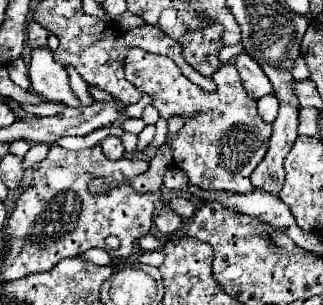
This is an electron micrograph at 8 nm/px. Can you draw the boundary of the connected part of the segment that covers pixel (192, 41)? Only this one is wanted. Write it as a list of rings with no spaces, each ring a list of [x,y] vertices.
[[[210,22],[198,30],[186,32],[178,44],[182,46],[184,60],[202,76],[212,76],[220,68],[222,44],[222,24]]]

